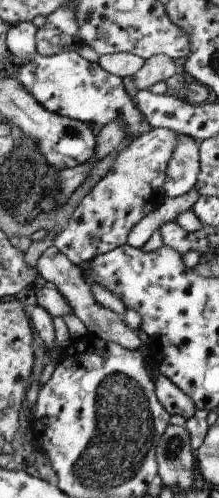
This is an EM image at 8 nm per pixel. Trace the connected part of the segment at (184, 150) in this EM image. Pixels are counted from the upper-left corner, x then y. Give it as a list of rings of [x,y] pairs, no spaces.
[[[178,133],[176,149],[168,164],[163,192],[167,197],[180,197],[200,186],[200,142]]]

